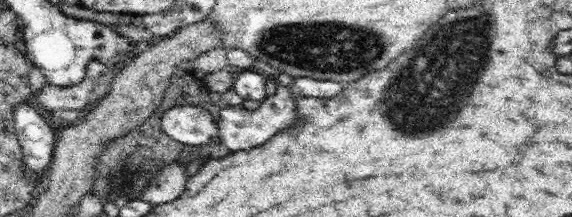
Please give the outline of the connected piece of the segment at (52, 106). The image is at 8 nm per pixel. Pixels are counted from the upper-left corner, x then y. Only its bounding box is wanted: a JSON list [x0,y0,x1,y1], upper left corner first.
[31,60,116,114]

